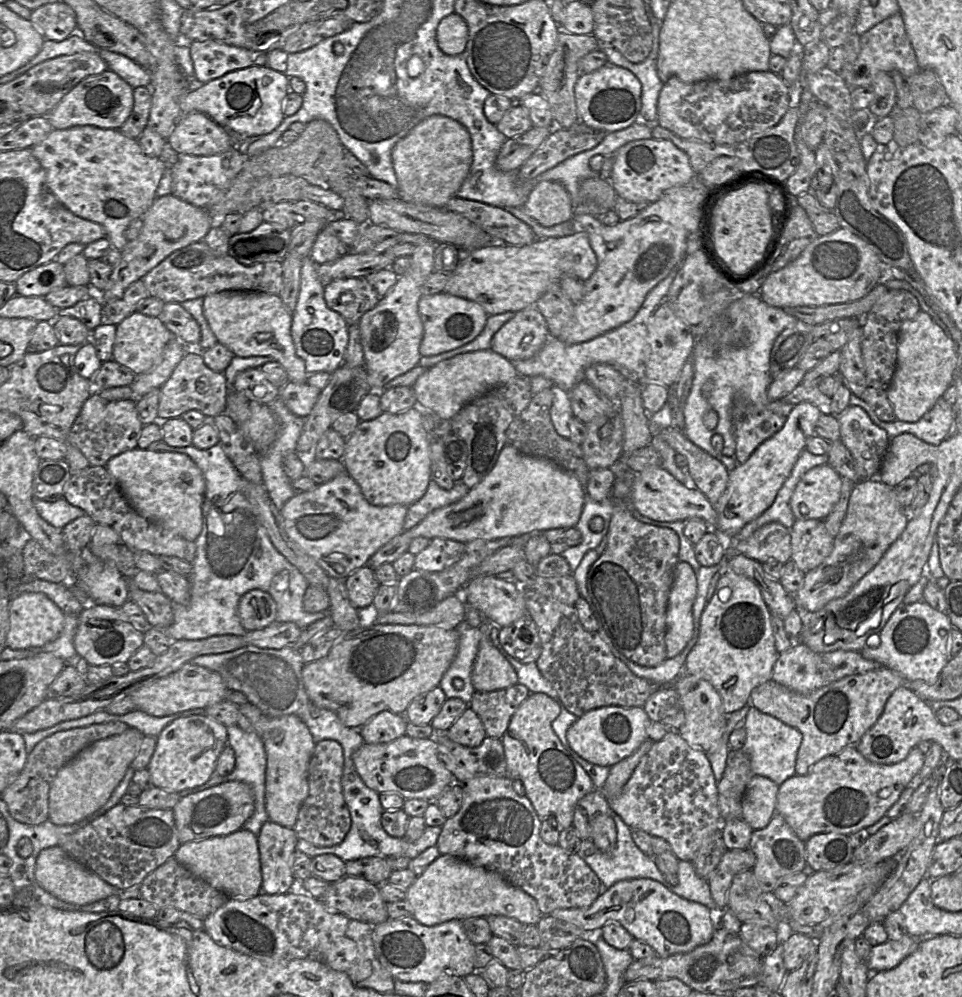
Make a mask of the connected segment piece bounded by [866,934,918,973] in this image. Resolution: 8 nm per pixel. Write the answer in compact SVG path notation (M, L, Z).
M909 934L897 940L888 939L883 944L872 946L867 967L871 973L891 970L913 953L917 946L918 939Z

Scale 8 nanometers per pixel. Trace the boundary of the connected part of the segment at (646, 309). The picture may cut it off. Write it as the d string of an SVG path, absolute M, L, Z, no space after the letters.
M677 269L656 285L648 293L636 315L620 327L589 341L575 344L564 343L552 337L548 331L547 340L541 350L529 359L511 361L513 366L518 374L527 377L542 376L551 380L554 385L559 386L565 392L569 392L575 385L585 380L585 370L597 363L611 365L624 371L628 376L643 379L644 366L648 359L648 321L660 304L666 300L676 273Z

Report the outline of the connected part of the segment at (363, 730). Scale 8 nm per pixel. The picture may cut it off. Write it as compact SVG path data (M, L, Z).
M382 711L359 728L364 743L383 744L406 735L407 720L404 715Z

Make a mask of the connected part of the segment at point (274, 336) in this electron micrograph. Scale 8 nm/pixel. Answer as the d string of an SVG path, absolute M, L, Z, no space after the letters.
M239 290L220 291L203 297L203 314L217 341L234 355L270 357L282 365L289 381L306 383L308 374L305 363L296 354L291 335L293 313L279 295Z

